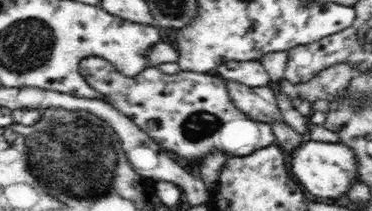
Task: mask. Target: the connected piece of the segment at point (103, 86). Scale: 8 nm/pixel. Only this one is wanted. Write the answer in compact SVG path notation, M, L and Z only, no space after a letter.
M89 56L85 60L81 60L81 64L78 65L79 75L85 80L86 84L89 84L91 88L102 94L102 98L106 98L107 103L111 103L119 112L128 116L143 132L146 132L159 146L165 151L170 152L172 155L185 157L187 161L193 159L195 162L201 159L211 152L223 152L230 157L233 156L249 156L252 152L259 150L260 148L267 148L267 146L275 145L276 138L269 123L259 122L251 120L246 114L243 114L235 105L233 101L229 99L227 95L227 90L223 79L217 75L210 75L210 73L198 73L191 71L178 71L176 74L165 74L158 67L149 66L144 68L139 74L133 76L133 78L128 78L127 76L119 73L119 71L104 58L99 58L98 56Z

